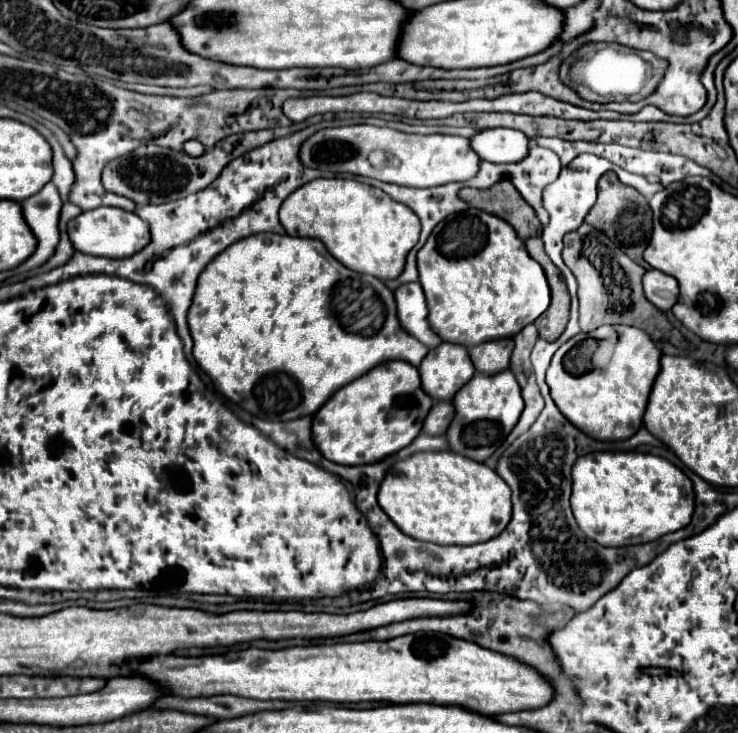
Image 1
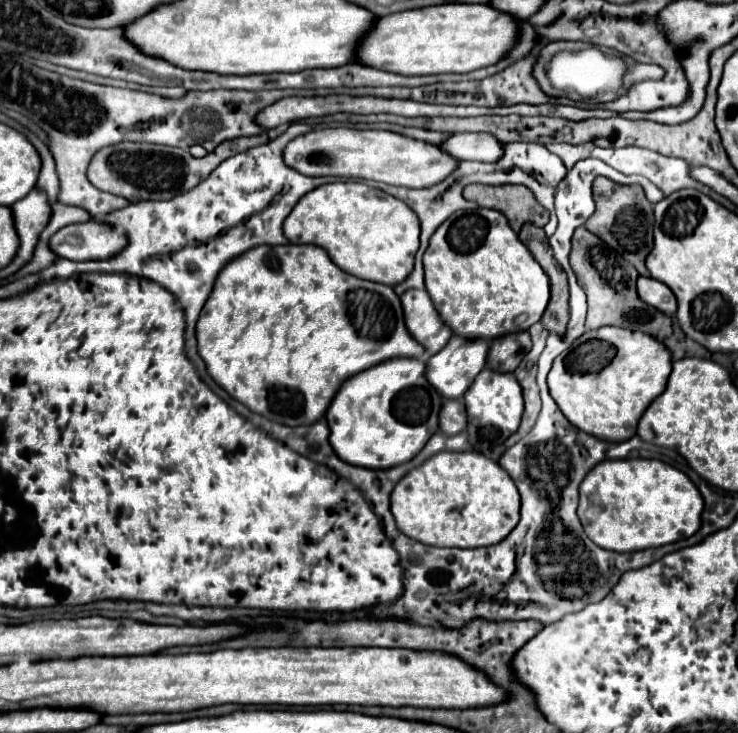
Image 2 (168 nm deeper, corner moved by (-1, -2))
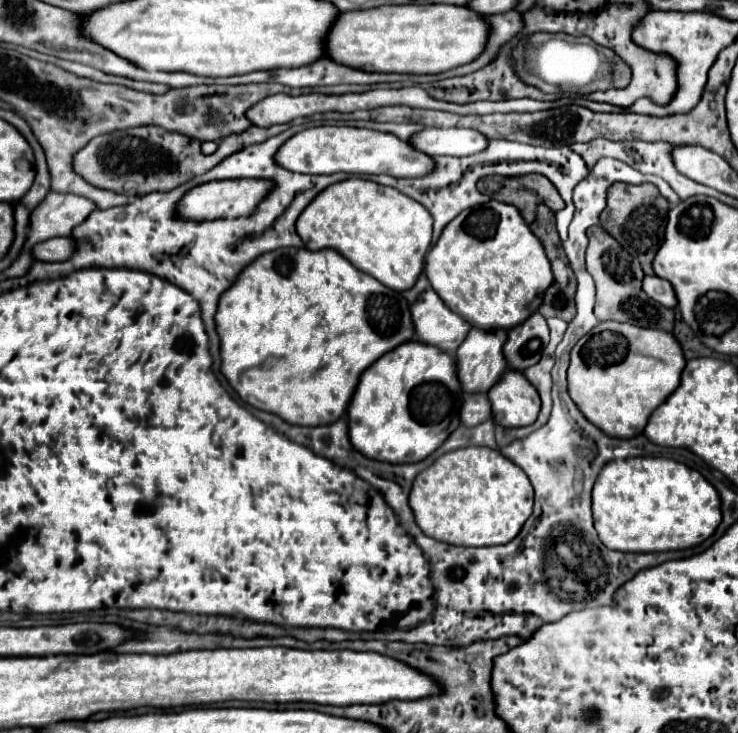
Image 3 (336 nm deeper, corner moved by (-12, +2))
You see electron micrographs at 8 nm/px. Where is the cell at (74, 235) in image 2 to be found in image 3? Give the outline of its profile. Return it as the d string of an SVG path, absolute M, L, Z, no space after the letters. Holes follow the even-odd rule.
M56 237L56 239L48 239L44 243L38 243L34 247L34 257L36 261L64 261L68 259L68 255L72 255L72 251L76 251L76 241L74 237Z

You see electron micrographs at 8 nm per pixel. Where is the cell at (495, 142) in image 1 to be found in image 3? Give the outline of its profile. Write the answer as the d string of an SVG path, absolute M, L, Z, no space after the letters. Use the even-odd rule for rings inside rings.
M426 127L424 131L416 133L410 143L424 151L430 157L452 155L452 157L466 157L476 155L476 151L484 151L488 147L488 139L478 131L464 131L464 129L434 129Z

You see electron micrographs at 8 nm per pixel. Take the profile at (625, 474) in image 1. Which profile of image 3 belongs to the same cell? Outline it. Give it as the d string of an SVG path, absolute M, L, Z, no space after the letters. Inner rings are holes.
M662 457L606 463L594 485L592 511L600 541L626 553L688 549L706 541L722 521L716 489L696 469Z

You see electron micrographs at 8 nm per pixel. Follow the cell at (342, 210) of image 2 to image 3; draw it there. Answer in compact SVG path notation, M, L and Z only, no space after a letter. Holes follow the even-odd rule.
M346 179L326 187L300 213L296 231L310 251L336 249L356 269L372 275L394 291L406 291L424 269L424 255L432 239L432 215L412 197L364 179Z

